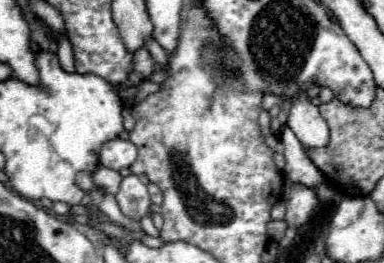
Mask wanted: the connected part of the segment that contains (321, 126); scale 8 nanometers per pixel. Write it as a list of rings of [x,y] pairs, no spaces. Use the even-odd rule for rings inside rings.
[[[305,91],[291,99],[287,125],[295,131],[303,147],[323,147],[329,143],[329,127]]]

